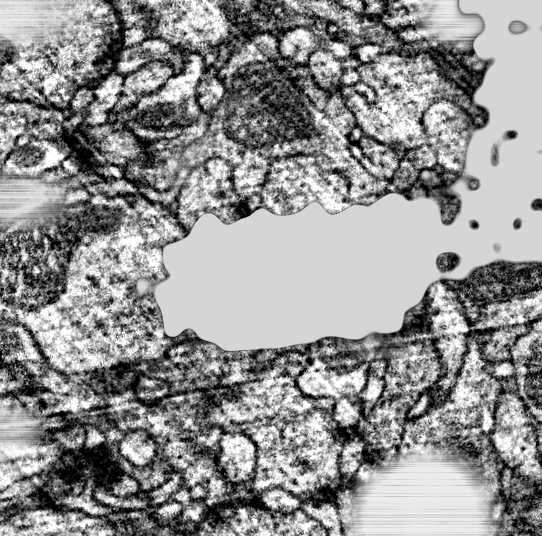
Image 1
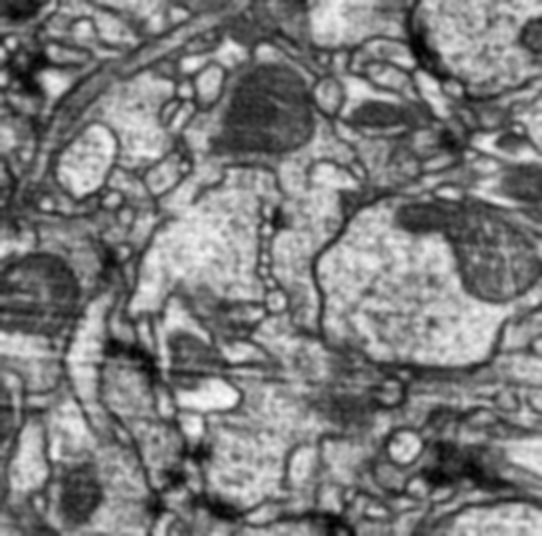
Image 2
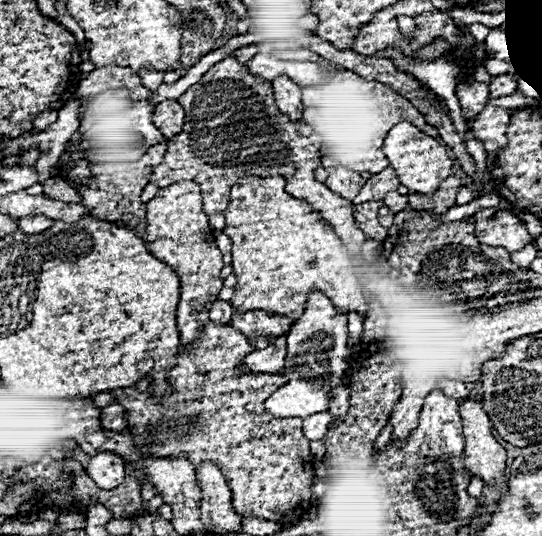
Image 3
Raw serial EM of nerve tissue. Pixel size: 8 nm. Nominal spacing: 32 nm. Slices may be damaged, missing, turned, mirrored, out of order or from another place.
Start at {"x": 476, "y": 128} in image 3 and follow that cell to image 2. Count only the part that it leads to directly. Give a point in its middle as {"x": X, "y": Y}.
{"x": 8, "y": 139}

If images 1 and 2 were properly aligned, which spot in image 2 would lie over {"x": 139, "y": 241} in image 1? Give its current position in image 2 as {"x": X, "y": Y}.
{"x": 385, "y": 242}

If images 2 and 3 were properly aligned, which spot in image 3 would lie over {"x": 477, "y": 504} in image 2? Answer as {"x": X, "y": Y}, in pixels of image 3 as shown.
{"x": 40, "y": 535}

